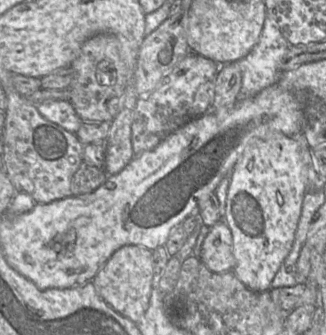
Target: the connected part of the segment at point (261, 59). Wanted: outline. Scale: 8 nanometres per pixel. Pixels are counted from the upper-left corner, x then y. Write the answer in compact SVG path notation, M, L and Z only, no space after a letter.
M266 16L259 41L246 57L238 61L242 72L242 98L252 97L263 89L278 83L281 62L289 47L290 44L283 37L275 21Z

